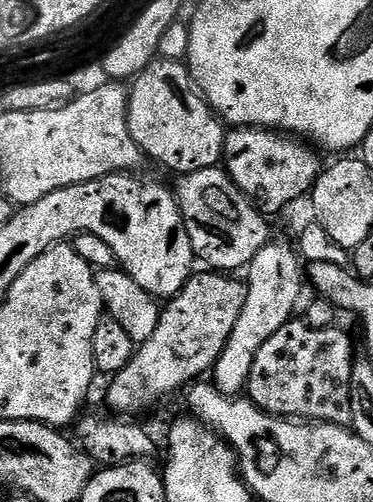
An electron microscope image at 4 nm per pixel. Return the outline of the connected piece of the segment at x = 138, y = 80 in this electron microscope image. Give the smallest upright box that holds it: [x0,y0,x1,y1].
[127,57,227,176]

